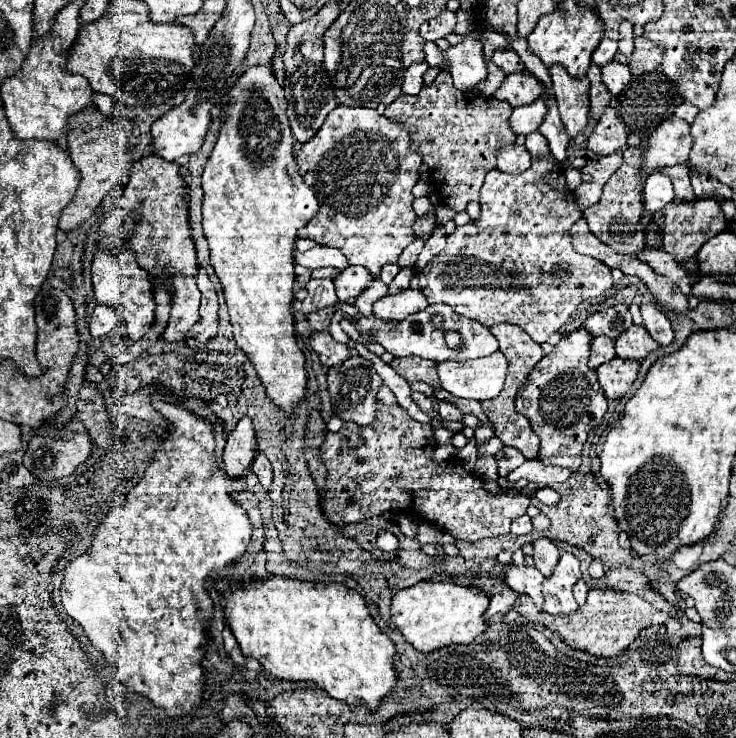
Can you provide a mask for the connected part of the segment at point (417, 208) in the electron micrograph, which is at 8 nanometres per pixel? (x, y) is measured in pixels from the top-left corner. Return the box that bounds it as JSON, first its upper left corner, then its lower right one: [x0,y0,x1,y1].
[413,197,436,216]

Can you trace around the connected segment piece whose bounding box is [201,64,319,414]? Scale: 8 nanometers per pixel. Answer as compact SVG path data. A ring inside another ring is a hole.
M249 66L239 80L231 86L231 90L225 96L227 102L227 120L221 126L221 134L217 138L217 144L203 168L203 232L205 238L209 242L209 250L211 250L211 266L217 274L217 278L221 280L223 286L223 294L225 294L225 302L229 308L229 318L231 318L231 326L233 326L233 336L237 346L249 356L249 360L253 362L263 386L267 388L269 398L273 400L273 404L277 408L281 408L285 414L293 414L295 408L303 402L305 392L307 392L307 370L305 370L305 354L301 352L301 348L297 346L297 338L295 338L295 318L291 314L291 302L295 298L293 294L293 286L295 286L295 240L297 240L297 230L303 228L319 210L319 200L315 198L313 190L309 186L305 186L305 182L299 178L297 174L297 166L295 166L295 158L293 158L293 134L287 122L287 100L283 94L283 88L279 86L273 70L269 66Z

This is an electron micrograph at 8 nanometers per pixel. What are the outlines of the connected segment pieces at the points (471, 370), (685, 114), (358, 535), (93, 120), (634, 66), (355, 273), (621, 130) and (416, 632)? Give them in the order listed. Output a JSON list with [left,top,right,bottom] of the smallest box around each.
[[439,352,507,400],[675,102,699,124],[341,516,401,550],[59,106,135,234],[629,38,661,76],[333,266,373,304],[587,106,627,156],[391,580,489,652]]

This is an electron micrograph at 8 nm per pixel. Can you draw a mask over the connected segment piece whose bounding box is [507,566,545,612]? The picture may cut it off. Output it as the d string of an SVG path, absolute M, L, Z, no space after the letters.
M533 566L531 568L509 568L507 570L507 584L515 590L515 592L523 592L527 594L529 598L533 598L535 606L543 612L543 604L545 604L545 598L543 598L543 592L541 592L541 586L543 586L543 574L539 574L539 570L535 570Z

